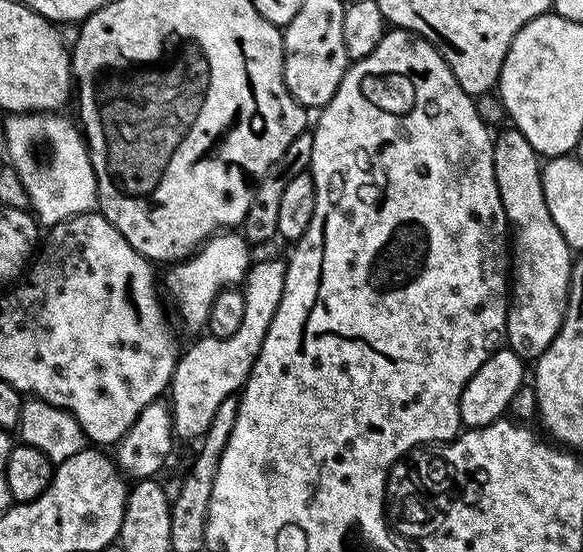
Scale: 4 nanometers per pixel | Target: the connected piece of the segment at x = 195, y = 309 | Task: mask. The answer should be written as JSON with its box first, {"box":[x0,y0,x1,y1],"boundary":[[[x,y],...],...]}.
{"box":[167,230,253,333],"boundary":[[[224,230],[211,237],[194,256],[188,256],[170,265],[167,272],[167,292],[179,311],[179,320],[189,331],[198,333],[209,318],[213,298],[224,288],[242,285],[247,279],[247,272],[253,263],[252,245],[235,230]]]}

